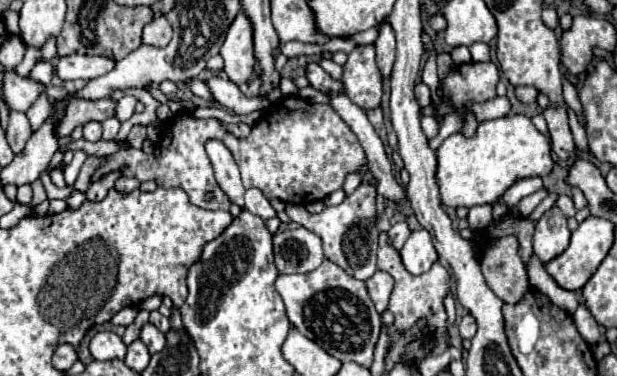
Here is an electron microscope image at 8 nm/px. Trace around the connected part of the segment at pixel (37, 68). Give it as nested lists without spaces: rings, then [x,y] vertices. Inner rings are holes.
[[[47,60],[37,62],[37,64],[33,66],[31,74],[29,74],[29,78],[35,78],[35,80],[39,80],[39,82],[43,82],[43,84],[49,84],[51,76],[53,76],[53,66],[51,66]]]

